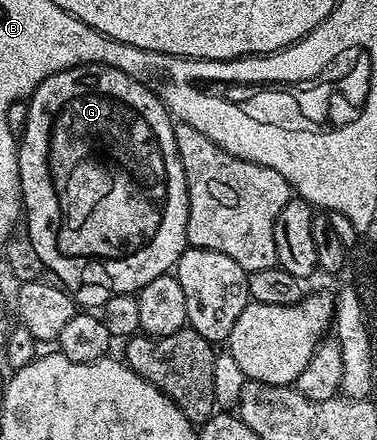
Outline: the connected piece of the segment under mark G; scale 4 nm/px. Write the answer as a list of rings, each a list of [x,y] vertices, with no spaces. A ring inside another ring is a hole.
[[[86,64],[44,78],[42,84],[38,84],[36,91],[27,99],[26,124],[24,131],[18,136],[16,147],[22,214],[26,219],[30,244],[34,244],[34,252],[38,252],[38,260],[42,260],[45,271],[49,275],[53,274],[51,277],[71,294],[77,307],[80,308],[102,308],[106,304],[106,300],[110,300],[114,296],[136,294],[146,284],[150,284],[150,280],[169,273],[186,249],[188,181],[184,178],[180,153],[176,147],[174,119],[159,93],[155,89],[148,89],[152,88],[141,82],[139,78],[122,72],[118,68],[102,64]]]

